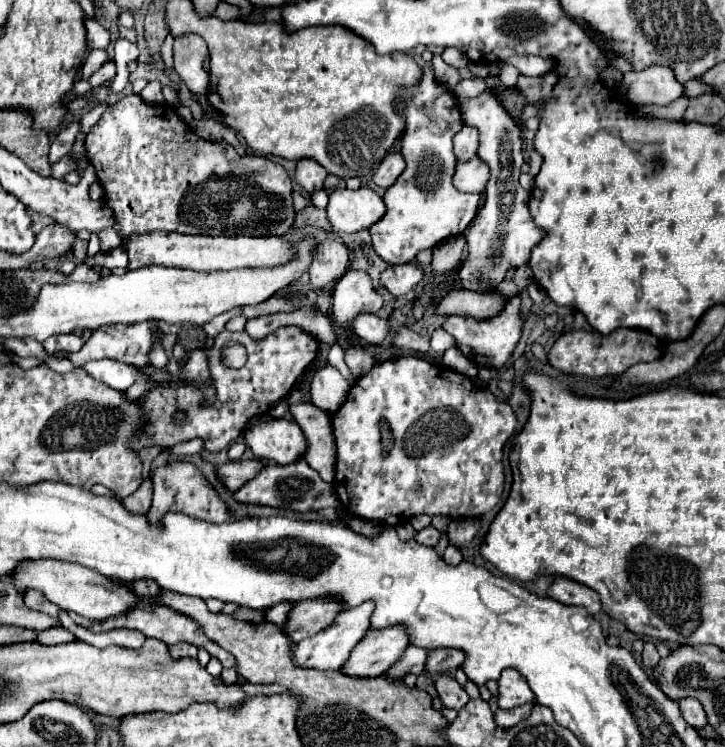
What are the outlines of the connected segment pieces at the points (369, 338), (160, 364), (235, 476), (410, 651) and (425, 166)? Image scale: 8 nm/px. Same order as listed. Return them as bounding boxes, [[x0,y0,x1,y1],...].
[[354,314,390,346],[150,342,168,370],[218,460,264,490],[386,646,428,678],[370,68,480,264]]

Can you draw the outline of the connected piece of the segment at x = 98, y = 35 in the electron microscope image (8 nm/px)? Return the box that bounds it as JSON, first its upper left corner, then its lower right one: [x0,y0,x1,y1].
[86,20,110,50]

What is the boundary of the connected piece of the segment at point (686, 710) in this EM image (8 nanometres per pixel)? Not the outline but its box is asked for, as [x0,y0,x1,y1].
[678,698,706,728]

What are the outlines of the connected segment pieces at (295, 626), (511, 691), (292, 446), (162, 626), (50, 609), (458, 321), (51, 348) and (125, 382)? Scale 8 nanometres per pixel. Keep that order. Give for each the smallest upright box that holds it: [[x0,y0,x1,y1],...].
[[284,598,346,642],[498,668,534,708],[244,418,306,464],[72,606,236,668],[24,592,58,618],[442,296,522,368],[42,334,84,352],[83,360,140,390]]

